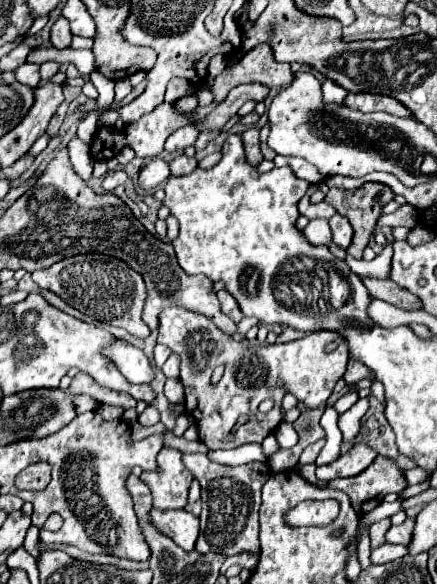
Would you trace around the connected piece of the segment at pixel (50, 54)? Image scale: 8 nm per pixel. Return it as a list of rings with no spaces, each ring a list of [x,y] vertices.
[[[87,49],[36,50],[29,53],[26,61],[39,65],[47,61],[55,61],[60,64],[72,63],[82,75],[89,75],[94,70],[94,56],[92,51]]]

